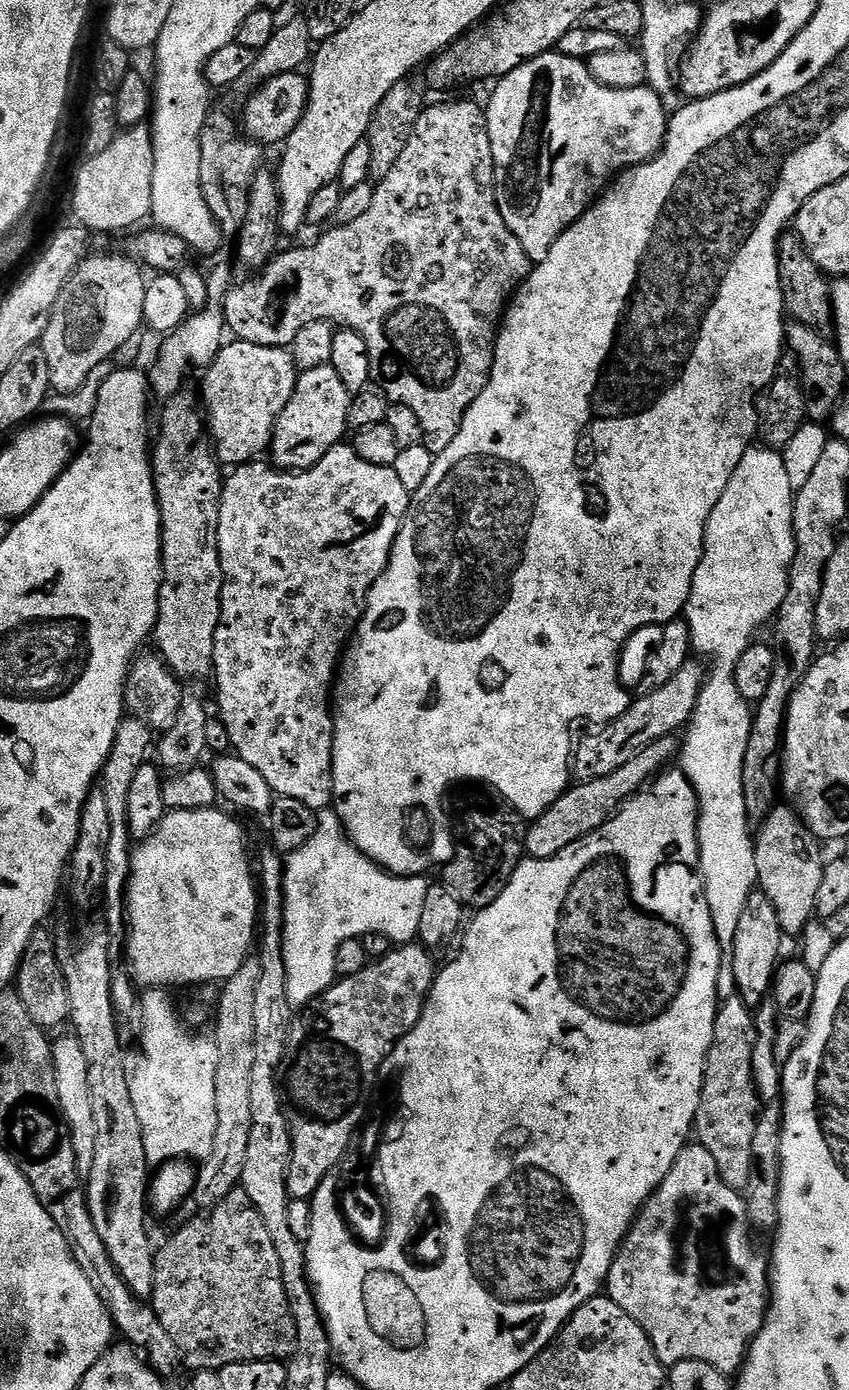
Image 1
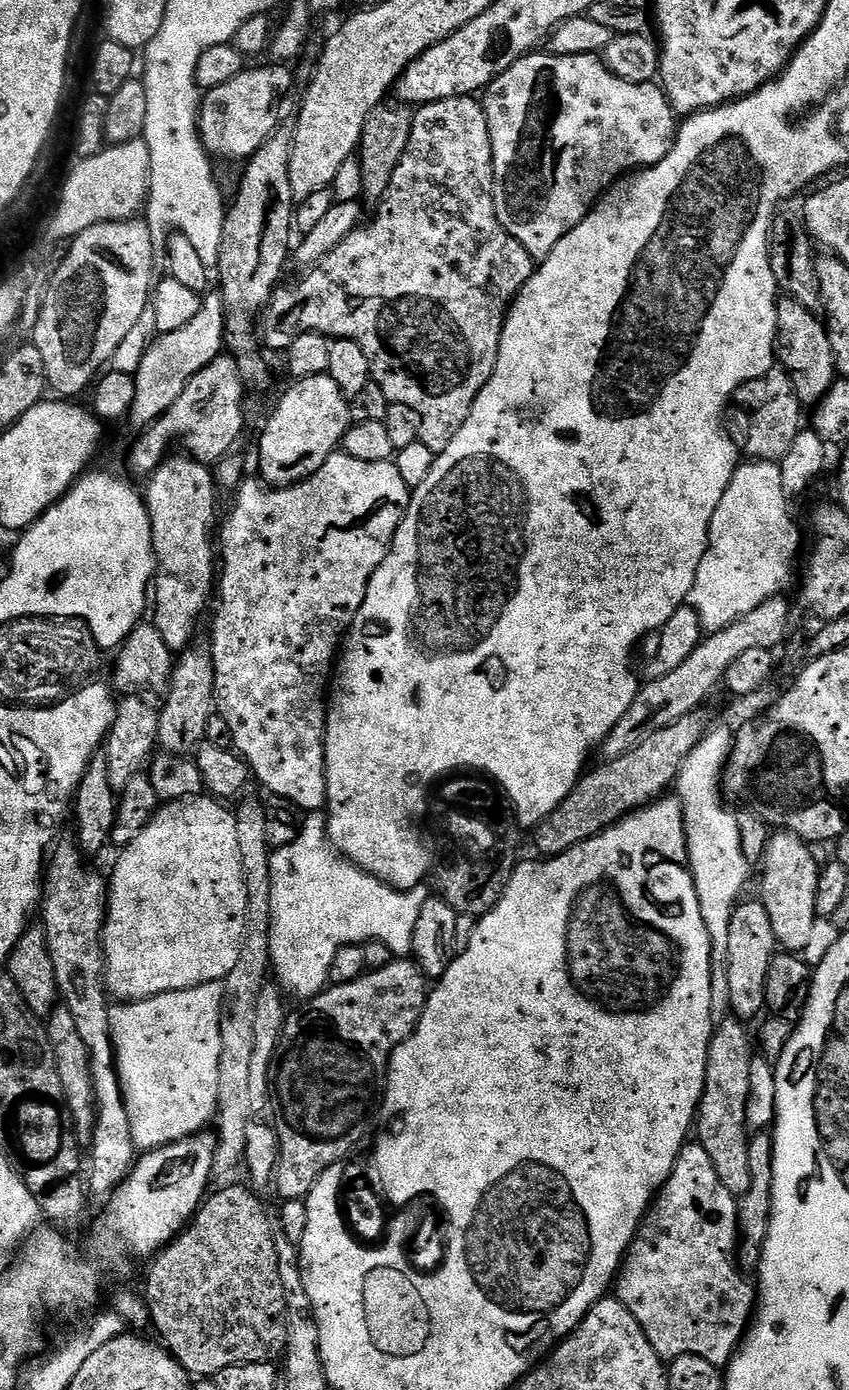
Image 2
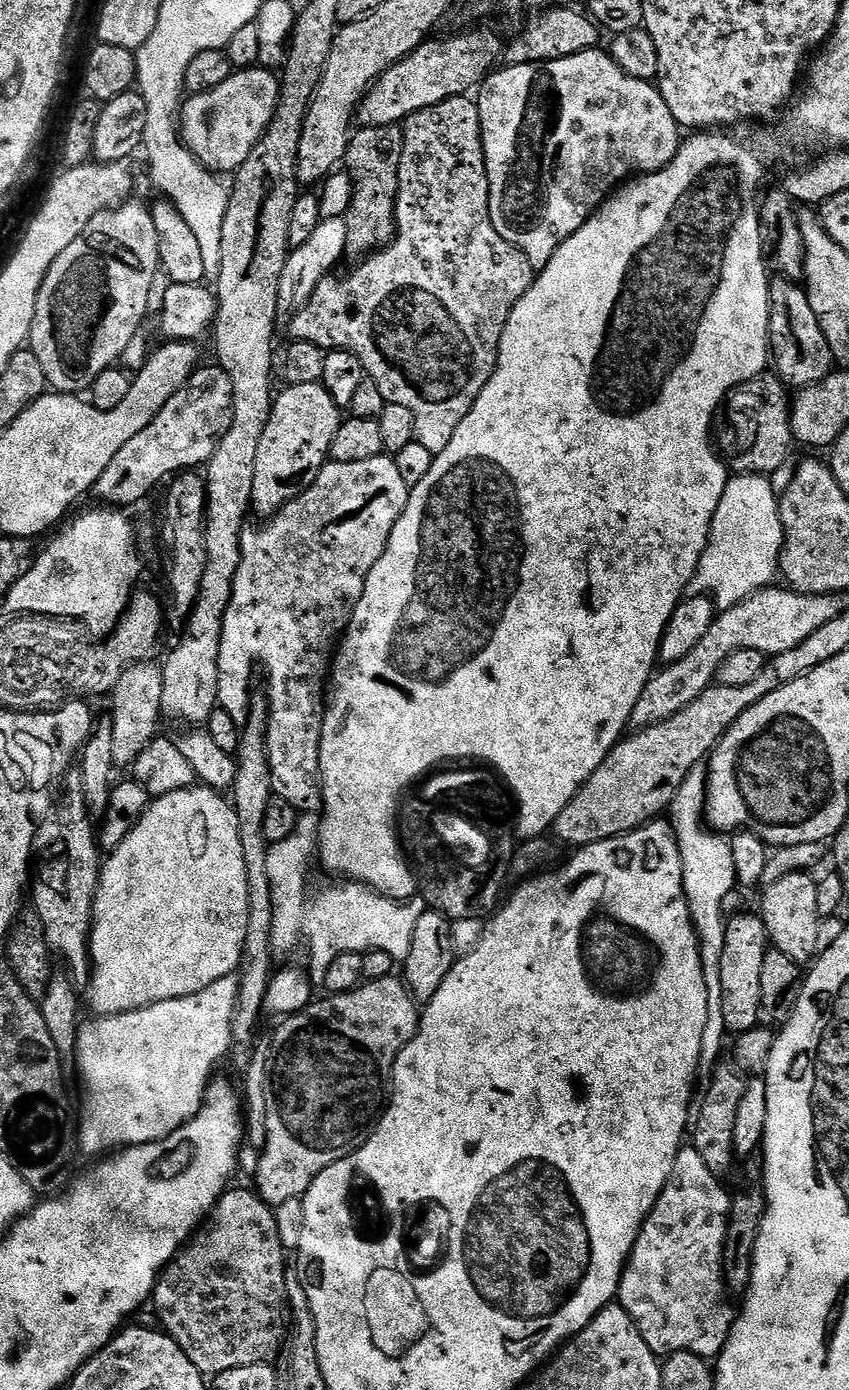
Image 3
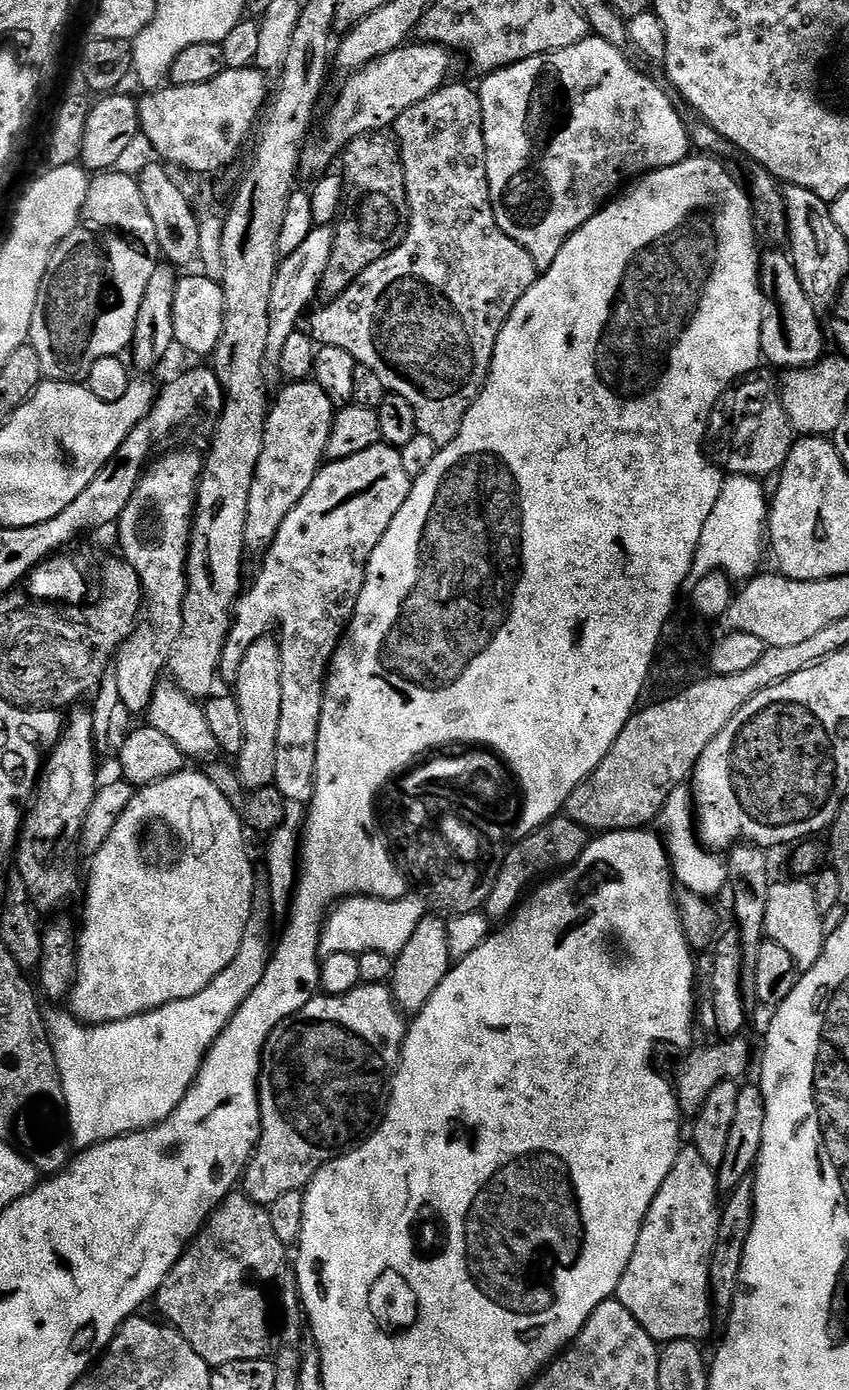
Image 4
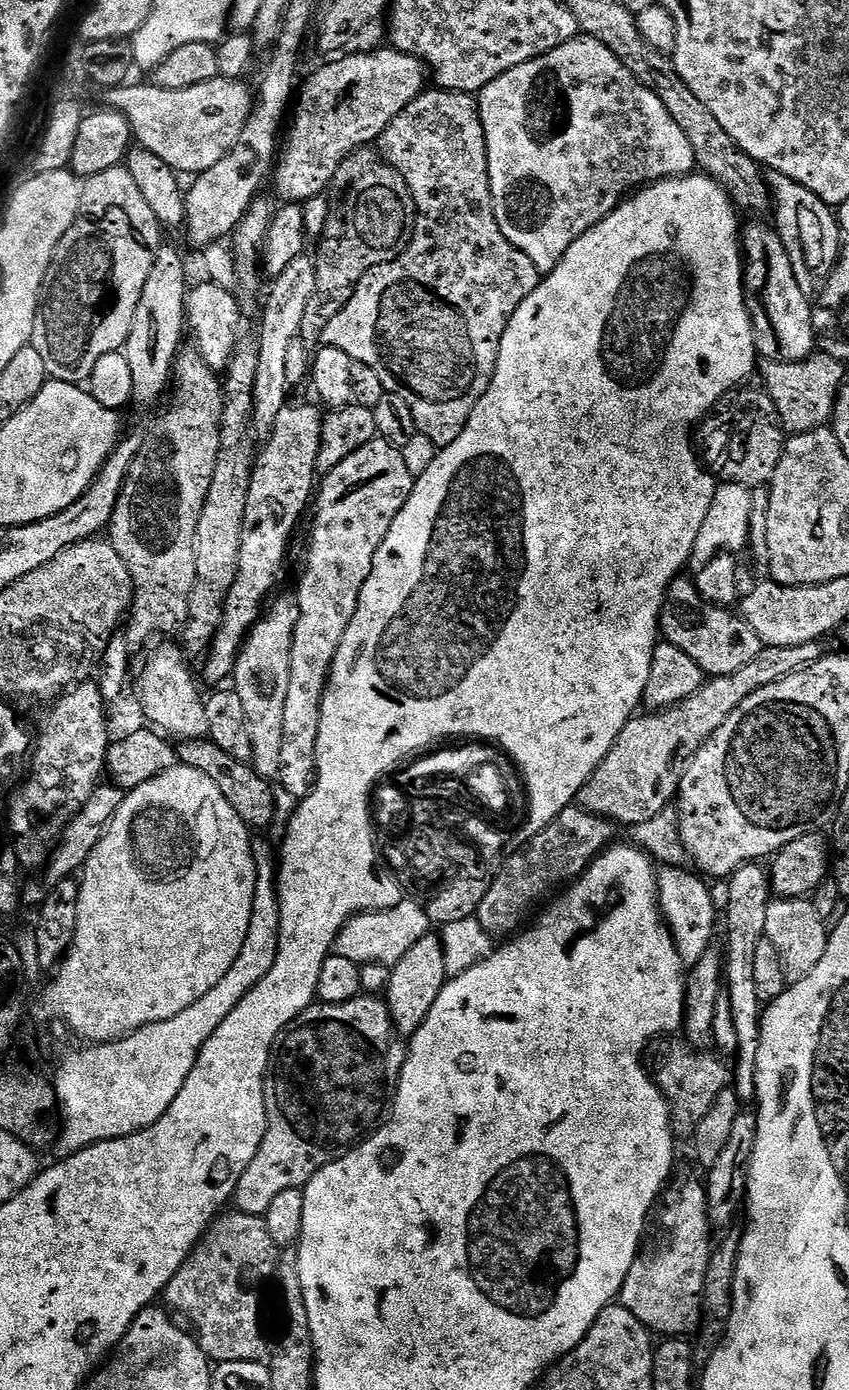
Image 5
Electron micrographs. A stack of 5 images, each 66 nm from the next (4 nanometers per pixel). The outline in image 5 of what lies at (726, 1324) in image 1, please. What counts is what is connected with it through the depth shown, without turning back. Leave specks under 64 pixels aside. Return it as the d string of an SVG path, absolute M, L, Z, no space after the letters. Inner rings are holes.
M675 1180L667 1185L659 1209L660 1228L664 1233L653 1252L645 1251L637 1256L618 1297L618 1302L638 1318L641 1326L649 1333L657 1332L660 1338L687 1337L687 1332L694 1331L699 1324L706 1266L714 1247L714 1228L708 1219L704 1184L696 1180Z

